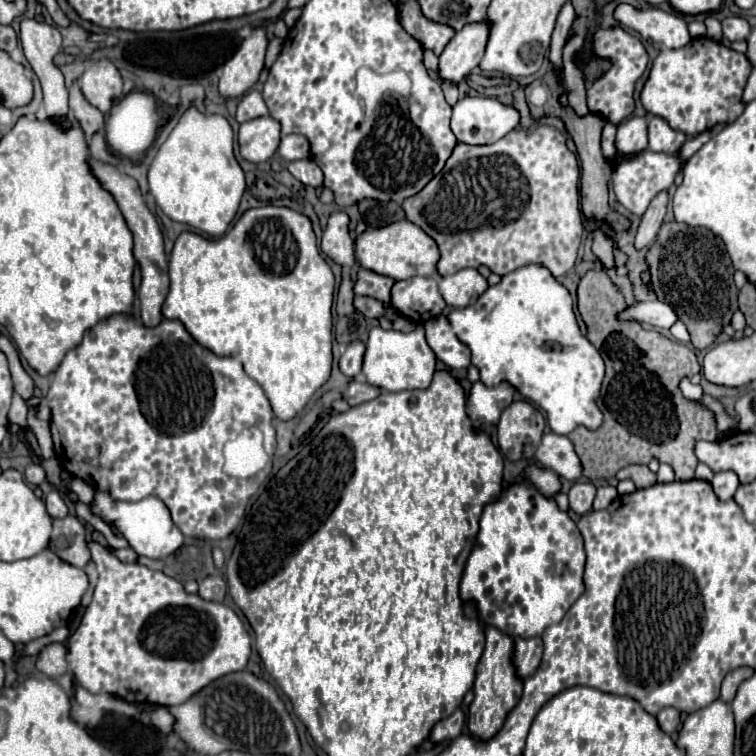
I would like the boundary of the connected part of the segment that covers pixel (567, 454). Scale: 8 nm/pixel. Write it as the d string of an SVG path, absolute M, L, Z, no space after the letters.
M546 432L536 450L536 458L550 470L556 470L566 480L574 482L582 478L582 464L576 458L574 446L566 436Z

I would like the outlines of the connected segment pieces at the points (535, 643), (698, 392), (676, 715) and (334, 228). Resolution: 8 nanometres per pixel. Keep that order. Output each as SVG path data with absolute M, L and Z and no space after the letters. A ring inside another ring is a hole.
M534 636L534 638L514 638L514 662L516 662L516 672L520 674L520 678L528 678L528 674L534 674L536 668L540 666L542 660L542 638Z
M688 378L686 380L682 380L682 384L680 384L680 390L682 390L682 394L686 396L686 398L690 398L690 400L700 400L702 398L702 386L696 386L696 384L692 384Z
M664 708L656 714L656 720L666 734L672 734L680 726L680 712L676 708Z
M332 212L320 242L322 252L340 266L354 264L354 240L350 238L348 224L350 224L350 218L346 212Z

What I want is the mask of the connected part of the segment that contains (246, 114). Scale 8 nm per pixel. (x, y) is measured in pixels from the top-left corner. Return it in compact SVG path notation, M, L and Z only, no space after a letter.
M250 90L240 102L238 102L238 112L236 112L236 120L238 122L246 122L258 116L268 116L268 108L262 100L262 94L258 90Z

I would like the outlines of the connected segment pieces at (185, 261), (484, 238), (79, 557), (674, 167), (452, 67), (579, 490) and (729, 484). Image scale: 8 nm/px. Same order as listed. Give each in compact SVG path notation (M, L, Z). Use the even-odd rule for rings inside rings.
M262 206L262 208L250 208L250 210L246 210L246 212L242 214L242 218L234 224L234 228L228 230L222 238L204 238L204 236L194 234L194 232L182 232L182 234L178 236L178 240L174 242L174 250L172 250L172 254L170 254L170 292L168 292L166 302L164 302L164 306L162 306L162 314L164 314L164 318L168 318L168 320L180 320L180 322L184 324L184 328L192 334L192 338L194 338L200 346L204 346L204 348L208 348L210 352L214 352L216 356L234 356L234 358L238 358L238 360L244 364L244 372L264 388L264 394L268 396L270 406L272 406L272 410L274 410L274 416L280 418L280 420L292 420L294 416L298 416L298 414L304 410L304 406L308 404L308 400L312 398L312 394L330 378L330 370L332 370L332 302L334 302L334 274L332 274L330 266L326 264L326 260L324 260L324 258L320 256L320 252L318 252L316 236L314 236L314 230L312 230L310 220L308 220L304 214L298 214L298 212L290 210L290 208Z
M542 124L532 130L512 130L490 146L456 144L444 170L416 196L406 198L402 208L406 212L406 220L420 226L430 238L436 240L440 248L440 276L450 276L462 268L478 266L488 266L494 274L504 276L508 270L516 270L516 266L540 262L558 278L574 266L584 230L578 184L580 166L576 156L568 150L564 134Z
M76 516L54 520L50 550L64 562L84 568L90 562L90 550L86 544L86 532Z
M606 122L604 130L602 130L602 152L604 158L608 160L608 164L612 166L612 186L616 192L618 202L628 208L630 212L642 216L644 210L648 208L650 200L660 192L666 190L674 184L676 174L682 170L682 158L680 158L680 150L672 152L672 154L664 154L664 152L652 152L652 150L642 150L638 154L632 156L620 156L618 160L618 150L616 150L616 126L612 122Z
M484 22L476 26L464 26L446 44L438 62L438 78L450 84L462 82L474 68L478 68L484 56L484 42L488 42L488 26Z
M576 482L570 492L568 492L568 498L570 498L570 510L576 512L576 514L586 514L592 510L592 500L596 496L596 486L592 482Z
M718 472L718 474L714 474L714 480L710 484L714 488L714 494L720 500L730 500L734 496L736 488L740 486L736 474L732 474L732 472Z

